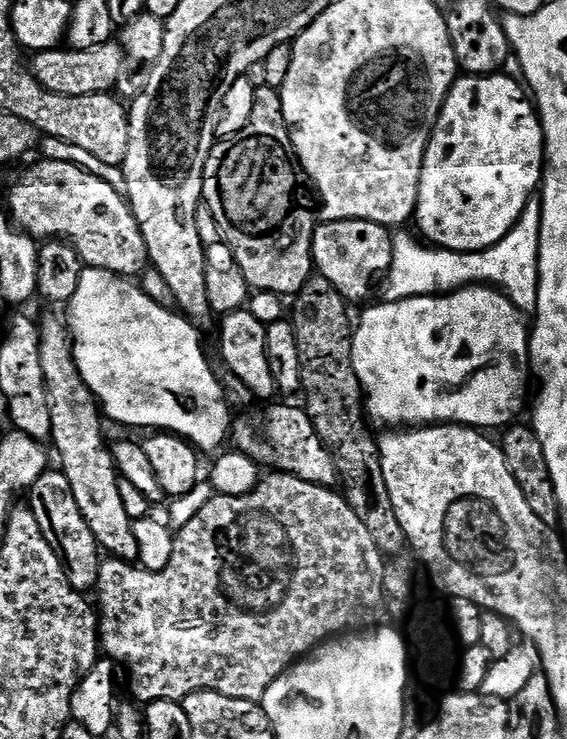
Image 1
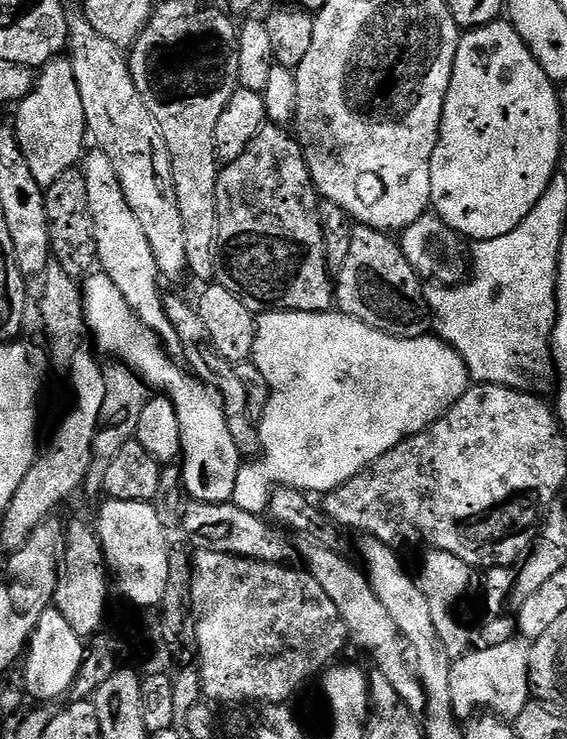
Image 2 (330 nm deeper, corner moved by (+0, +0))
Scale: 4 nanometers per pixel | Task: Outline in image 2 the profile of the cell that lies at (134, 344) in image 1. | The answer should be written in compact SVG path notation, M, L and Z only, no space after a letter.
M92 274L83 281L84 323L87 331L96 339L95 347L123 362L140 377L149 389L163 394L174 402L178 410L178 424L182 426L182 488L189 492L192 500L201 500L211 504L229 503L238 482L242 457L238 446L234 446L234 437L230 435L230 426L226 426L224 406L215 392L206 384L201 384L195 376L183 367L175 364L160 337L156 336L130 310L122 290L110 282L103 274Z

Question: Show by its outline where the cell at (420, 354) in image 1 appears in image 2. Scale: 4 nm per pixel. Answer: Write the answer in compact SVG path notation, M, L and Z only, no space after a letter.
M339 310L263 313L256 322L256 341L254 342L251 363L256 364L258 370L262 370L262 378L266 378L270 393L268 405L264 407L264 414L258 420L262 455L251 462L241 463L238 482L234 486L231 503L236 504L242 510L257 514L267 513L268 500L272 497L272 489L277 486L298 488L305 494L333 492L338 486L342 486L350 478L357 476L369 464L373 464L382 454L386 454L406 438L426 430L434 421L440 419L441 416L445 416L454 406L454 402L458 402L458 398L462 398L464 391L470 387L468 367L464 365L464 359L452 347L435 335L429 334L404 340L400 336L391 336L385 332L378 331L376 328L366 326L354 318L345 316Z

